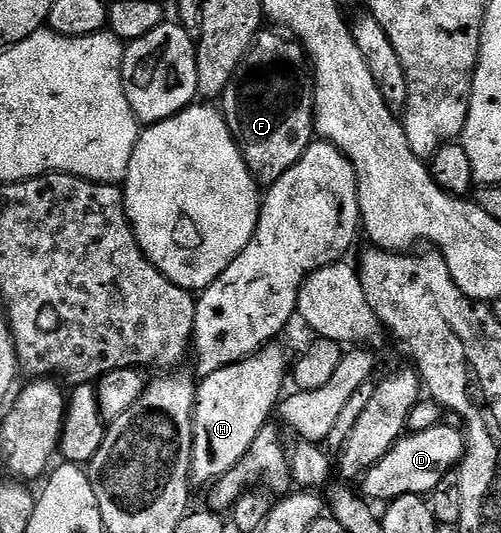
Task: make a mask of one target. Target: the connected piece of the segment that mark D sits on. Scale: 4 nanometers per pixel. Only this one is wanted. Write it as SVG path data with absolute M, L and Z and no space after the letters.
M439 424L424 432L407 433L397 440L388 453L365 473L363 495L370 500L380 498L391 502L404 495L429 495L443 484L446 473L453 471L462 461L468 447L461 429Z

